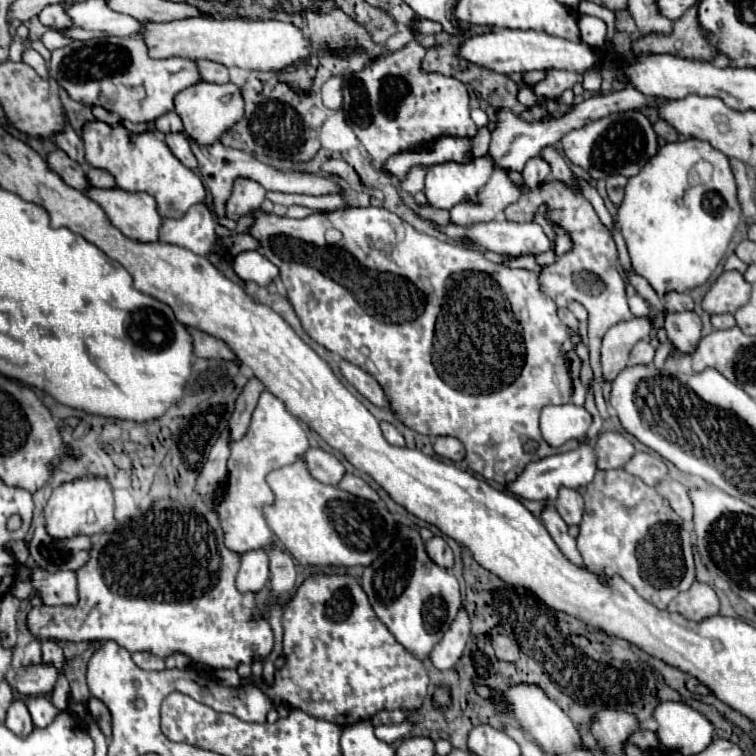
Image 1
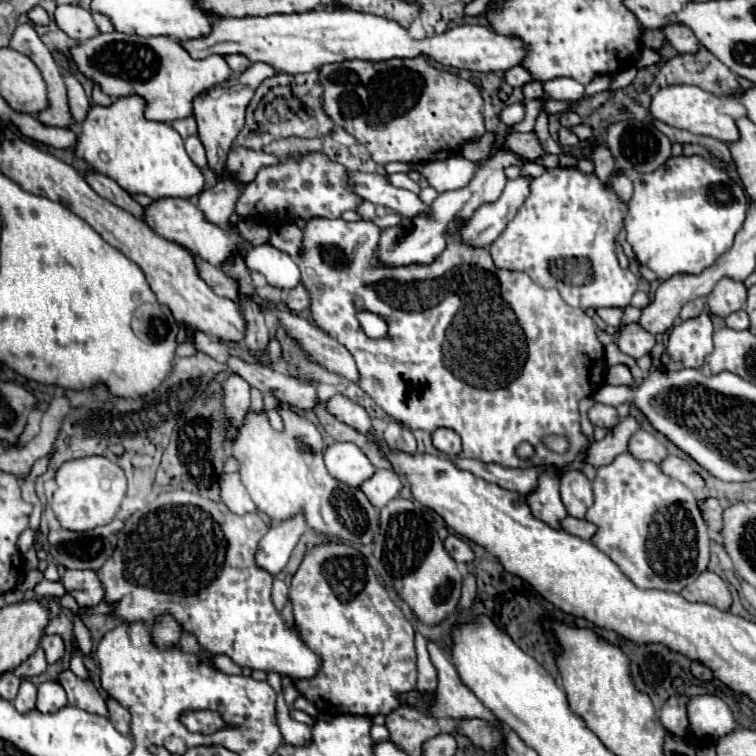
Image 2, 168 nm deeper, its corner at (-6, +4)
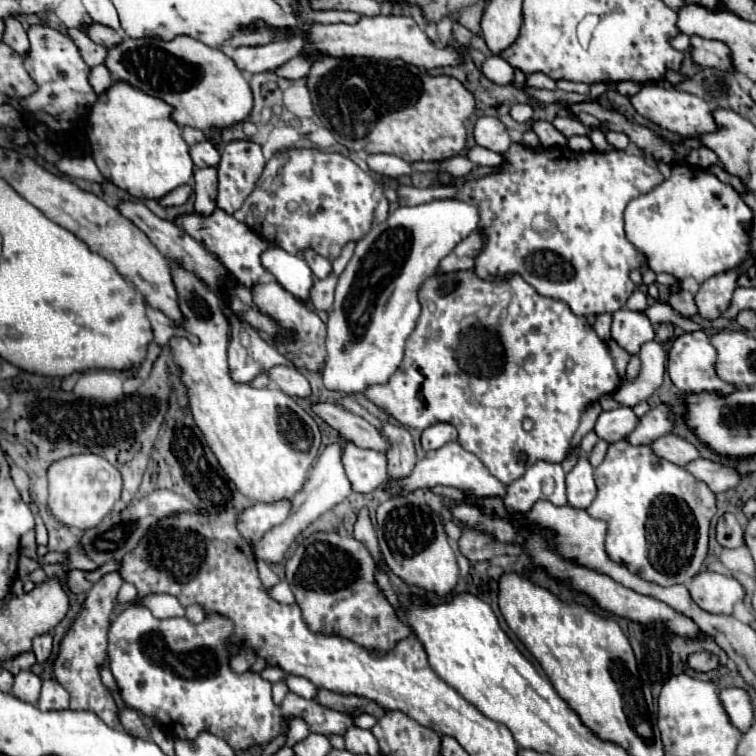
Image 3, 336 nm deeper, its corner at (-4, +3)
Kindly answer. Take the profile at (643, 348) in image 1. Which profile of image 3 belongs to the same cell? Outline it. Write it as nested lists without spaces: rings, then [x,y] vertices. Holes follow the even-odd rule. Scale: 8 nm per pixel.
[[[617,310],[613,312],[611,338],[629,354],[639,354],[645,342],[651,342],[655,336],[651,322],[641,312]]]

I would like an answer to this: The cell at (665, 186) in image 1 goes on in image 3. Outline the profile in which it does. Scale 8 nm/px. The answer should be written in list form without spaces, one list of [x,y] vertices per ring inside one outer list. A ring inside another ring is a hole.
[[[673,164],[659,186],[629,202],[625,210],[625,234],[647,258],[655,274],[665,272],[677,280],[693,276],[701,284],[743,262],[749,248],[749,234],[741,224],[749,222],[751,216],[753,212],[741,200],[741,194],[709,170]]]

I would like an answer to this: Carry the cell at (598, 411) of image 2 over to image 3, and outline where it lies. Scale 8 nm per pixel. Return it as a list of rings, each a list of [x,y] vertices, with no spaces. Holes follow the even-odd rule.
[[[619,406],[609,412],[601,412],[595,422],[595,432],[599,438],[607,442],[619,442],[623,440],[637,424],[637,416],[629,406]]]

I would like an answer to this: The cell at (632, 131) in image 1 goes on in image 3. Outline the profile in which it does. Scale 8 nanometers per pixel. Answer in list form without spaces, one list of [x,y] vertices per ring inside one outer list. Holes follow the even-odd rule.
[[[539,120],[539,122],[535,122],[533,130],[537,132],[537,136],[539,136],[539,140],[541,140],[541,144],[545,148],[551,148],[551,146],[567,146],[567,138],[559,130],[555,130],[555,126],[551,122]]]

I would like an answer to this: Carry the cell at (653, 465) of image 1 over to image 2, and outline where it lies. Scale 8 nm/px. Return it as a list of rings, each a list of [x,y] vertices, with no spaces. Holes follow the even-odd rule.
[[[669,455],[663,463],[661,463],[661,469],[663,473],[667,473],[669,477],[673,479],[679,479],[681,483],[689,485],[689,489],[693,489],[695,493],[699,493],[703,487],[705,487],[705,481],[699,473],[693,471],[693,467],[685,461],[685,459],[679,459],[675,455]]]

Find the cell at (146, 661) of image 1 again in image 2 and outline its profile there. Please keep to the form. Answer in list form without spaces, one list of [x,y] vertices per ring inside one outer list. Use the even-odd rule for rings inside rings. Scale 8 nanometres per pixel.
[[[169,613],[159,615],[151,629],[153,629],[153,641],[157,641],[157,645],[175,645],[183,631],[181,625]]]

